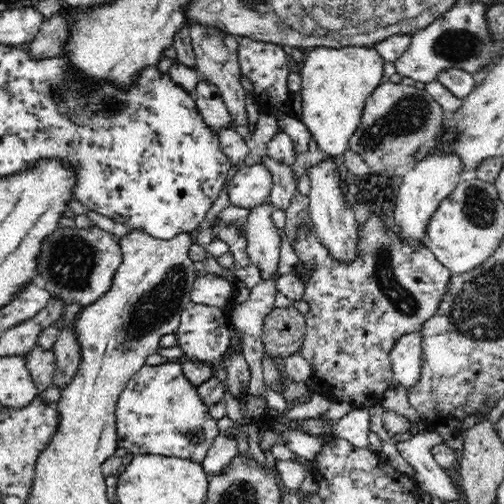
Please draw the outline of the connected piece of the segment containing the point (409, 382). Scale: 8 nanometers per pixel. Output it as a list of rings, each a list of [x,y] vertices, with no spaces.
[[[412,332],[400,338],[390,352],[393,382],[407,391],[416,387],[421,380],[422,358],[420,333]]]

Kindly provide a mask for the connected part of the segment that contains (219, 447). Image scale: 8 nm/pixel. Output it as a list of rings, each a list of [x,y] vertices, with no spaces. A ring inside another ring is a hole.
[[[223,434],[218,435],[202,459],[201,467],[209,476],[218,476],[228,470],[228,466],[238,458],[238,444]]]

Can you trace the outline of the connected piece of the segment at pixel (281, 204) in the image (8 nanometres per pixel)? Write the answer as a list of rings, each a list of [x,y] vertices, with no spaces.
[[[264,156],[261,161],[270,167],[272,177],[274,177],[274,184],[272,184],[272,192],[268,196],[268,202],[276,209],[284,211],[292,204],[299,179],[296,179],[294,170],[288,165],[276,162],[268,156]]]

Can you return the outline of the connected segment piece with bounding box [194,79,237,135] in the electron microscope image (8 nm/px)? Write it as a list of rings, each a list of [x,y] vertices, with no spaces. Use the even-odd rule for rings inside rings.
[[[201,79],[194,99],[204,124],[217,135],[224,128],[237,128],[217,86]]]

